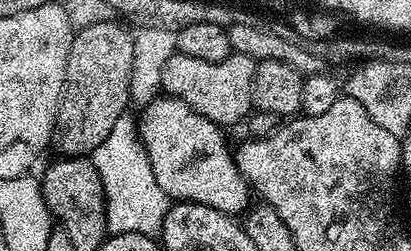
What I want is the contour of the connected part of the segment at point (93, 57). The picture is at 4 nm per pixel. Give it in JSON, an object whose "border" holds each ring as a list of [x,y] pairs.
{"border":[[[111,19],[104,23],[96,23],[92,27],[84,27],[74,34],[72,51],[66,68],[66,89],[62,93],[62,102],[58,105],[58,118],[54,124],[52,138],[53,148],[59,149],[62,157],[86,157],[93,154],[104,139],[108,139],[108,131],[116,124],[130,105],[129,85],[133,77],[133,43],[134,33],[125,24]]]}

